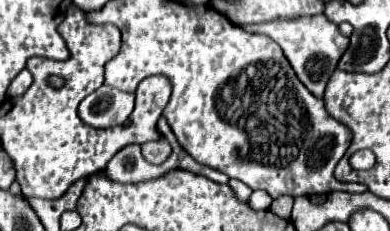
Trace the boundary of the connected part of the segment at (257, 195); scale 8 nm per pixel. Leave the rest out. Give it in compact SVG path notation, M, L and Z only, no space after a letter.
M261 189L253 191L251 197L249 197L249 205L251 205L253 209L267 209L271 201L273 201L271 195L269 195L267 191L261 191Z

